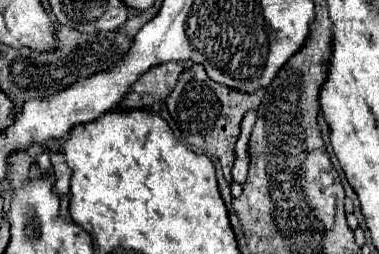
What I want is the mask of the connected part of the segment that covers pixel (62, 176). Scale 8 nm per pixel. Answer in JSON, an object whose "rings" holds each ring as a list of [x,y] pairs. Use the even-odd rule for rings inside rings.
{"rings":[[[52,152],[50,154],[50,160],[52,160],[52,168],[54,168],[54,176],[56,176],[56,192],[60,194],[68,194],[68,188],[70,188],[70,166],[66,164],[64,156],[58,154],[58,152]]]}

